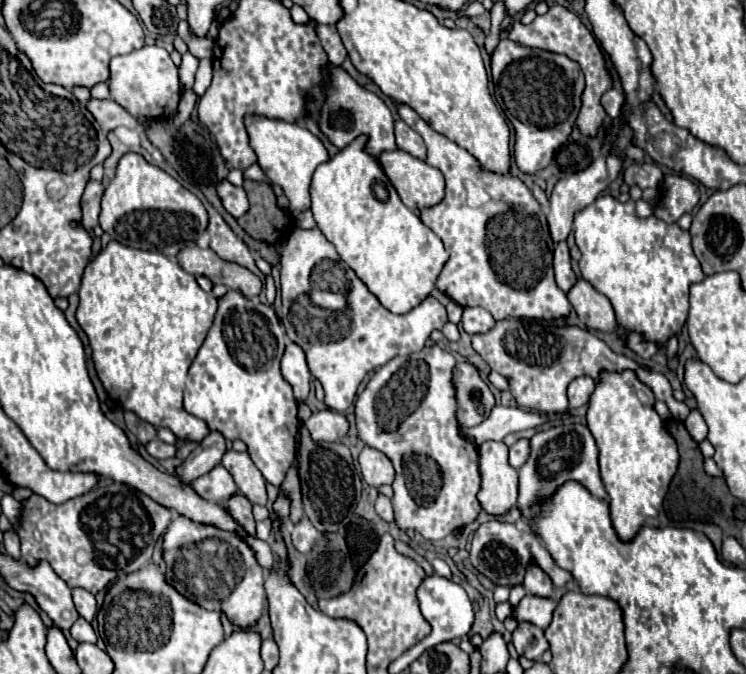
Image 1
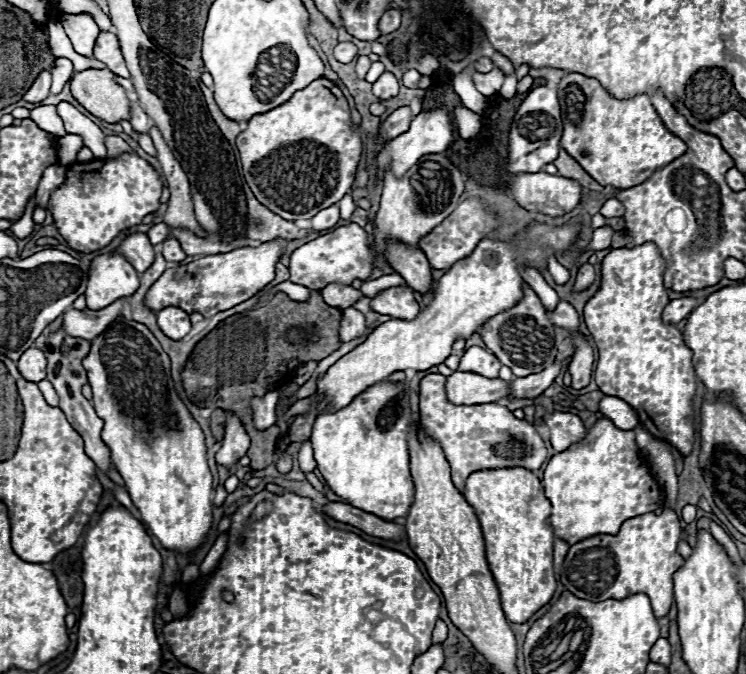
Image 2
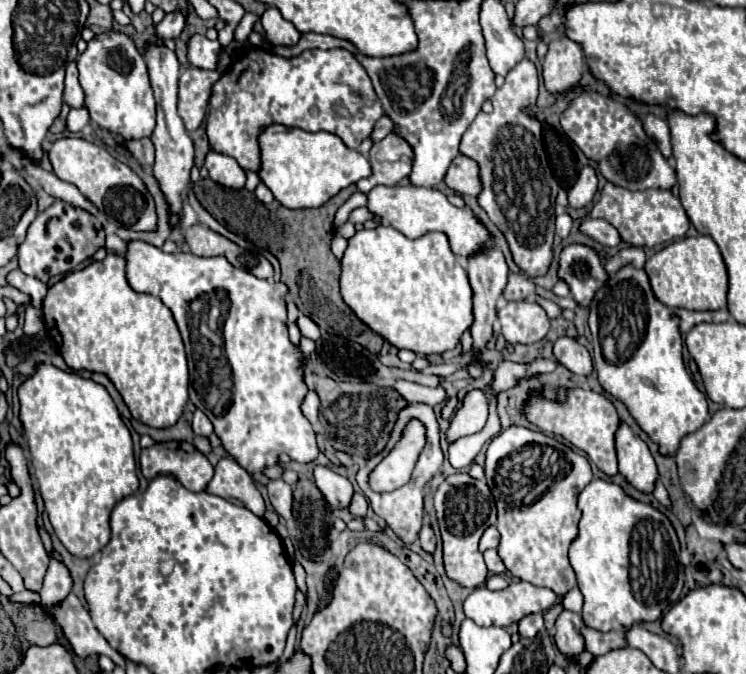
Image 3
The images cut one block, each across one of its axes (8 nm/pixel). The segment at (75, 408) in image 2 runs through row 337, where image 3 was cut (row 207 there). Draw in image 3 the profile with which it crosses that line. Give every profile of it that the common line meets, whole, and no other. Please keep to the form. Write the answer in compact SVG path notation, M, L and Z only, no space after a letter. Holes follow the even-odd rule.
M56 200L50 208L40 212L36 220L30 224L26 240L18 246L16 258L18 258L18 268L24 274L48 282L52 276L74 270L80 262L90 258L102 246L104 246L102 222L80 208L72 208L70 204Z

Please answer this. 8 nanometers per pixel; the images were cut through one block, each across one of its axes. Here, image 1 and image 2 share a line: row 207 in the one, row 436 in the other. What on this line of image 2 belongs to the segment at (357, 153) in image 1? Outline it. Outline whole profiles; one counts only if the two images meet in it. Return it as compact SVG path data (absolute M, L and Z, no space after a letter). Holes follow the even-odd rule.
M388 380L370 386L366 392L356 396L352 404L338 412L320 414L312 428L312 448L320 474L326 484L338 494L346 504L376 514L382 520L404 518L414 502L414 484L408 468L408 444L406 428L410 424L410 396L404 394L404 384L392 384Z

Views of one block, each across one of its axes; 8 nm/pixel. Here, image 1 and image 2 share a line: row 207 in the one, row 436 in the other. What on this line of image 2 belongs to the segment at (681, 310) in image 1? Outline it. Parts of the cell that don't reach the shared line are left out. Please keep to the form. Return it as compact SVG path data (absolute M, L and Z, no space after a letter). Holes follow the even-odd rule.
M608 418L598 420L580 444L550 458L542 486L552 504L548 524L570 546L596 534L616 536L624 520L652 512L664 503L660 488L634 442L634 432L618 430Z

